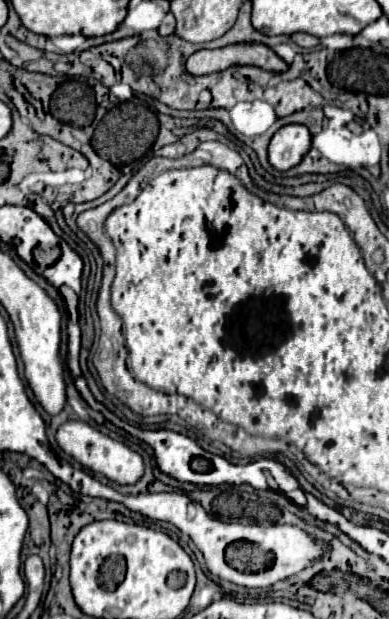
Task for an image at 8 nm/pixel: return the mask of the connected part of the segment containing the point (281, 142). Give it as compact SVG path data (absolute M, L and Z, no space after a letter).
M302 124L282 126L268 148L268 160L276 170L288 170L296 166L310 150L310 132Z

